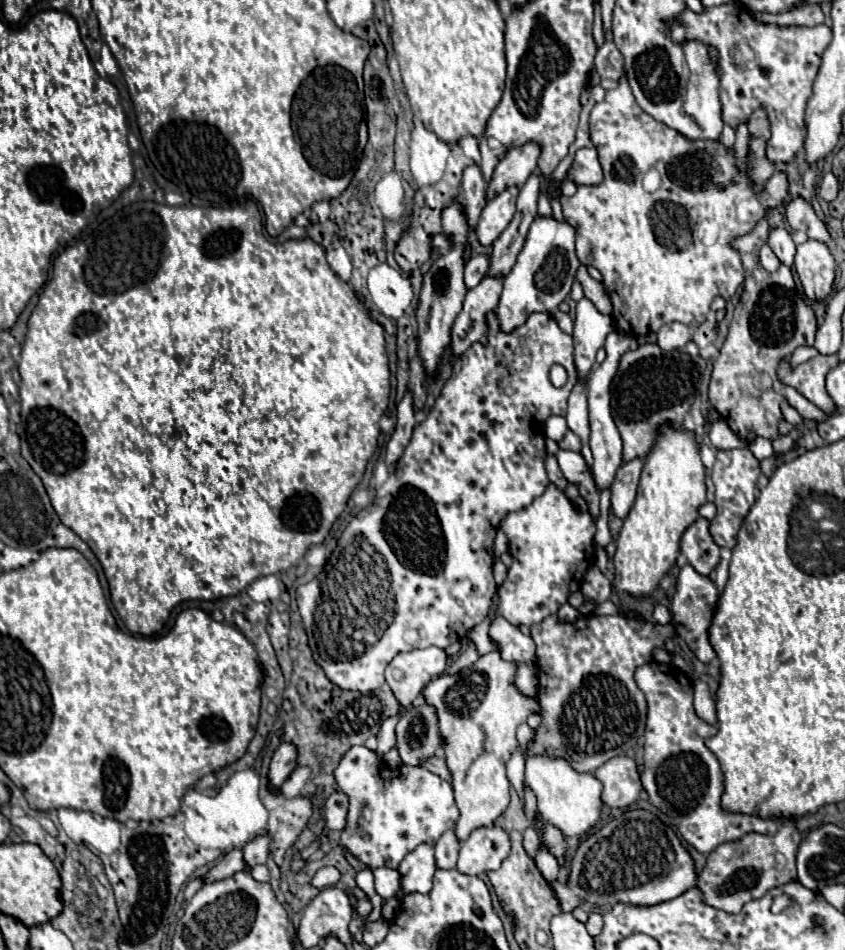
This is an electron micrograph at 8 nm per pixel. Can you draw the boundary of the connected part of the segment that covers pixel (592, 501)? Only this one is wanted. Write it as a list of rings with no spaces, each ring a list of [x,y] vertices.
[[[545,438],[545,444],[547,453],[553,454],[557,458],[559,468],[561,468],[563,476],[567,478],[567,482],[579,486],[581,496],[589,504],[589,511],[587,512],[596,520],[599,516],[599,492],[595,488],[595,482],[593,482],[591,472],[585,466],[583,456],[577,454],[577,452],[571,452],[571,450],[561,450],[557,442],[549,438]]]

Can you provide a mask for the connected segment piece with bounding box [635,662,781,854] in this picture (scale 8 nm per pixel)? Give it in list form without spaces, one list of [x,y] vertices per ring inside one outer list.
[[[649,662],[635,672],[637,686],[645,692],[649,714],[645,728],[645,770],[641,774],[643,788],[651,802],[667,812],[683,838],[699,852],[709,854],[717,844],[737,840],[747,832],[775,834],[781,820],[769,816],[751,816],[727,812],[721,806],[723,770],[715,754],[705,746],[705,740],[717,734],[717,728],[701,722],[693,710],[693,688],[687,676],[673,664]]]

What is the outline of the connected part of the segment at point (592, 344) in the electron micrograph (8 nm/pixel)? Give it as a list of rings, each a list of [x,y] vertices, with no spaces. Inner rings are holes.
[[[581,298],[577,302],[573,342],[575,342],[575,364],[579,376],[587,376],[591,372],[597,350],[603,346],[607,334],[613,330],[615,330],[613,318],[603,316],[589,298]]]

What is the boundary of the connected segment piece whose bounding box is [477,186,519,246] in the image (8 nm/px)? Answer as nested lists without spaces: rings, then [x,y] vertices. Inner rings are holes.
[[[509,186],[491,200],[487,200],[487,206],[483,208],[481,220],[477,224],[477,238],[483,246],[491,246],[495,238],[507,228],[515,214],[515,200],[517,200],[519,188]]]

